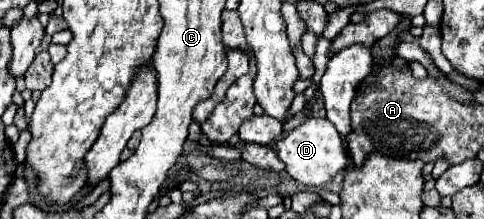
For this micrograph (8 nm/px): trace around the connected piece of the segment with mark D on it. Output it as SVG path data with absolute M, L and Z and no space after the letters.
M308 118L302 126L294 128L284 140L278 142L278 158L286 164L286 172L304 186L324 188L336 174L348 168L348 152L344 150L342 136L336 126L326 118Z

